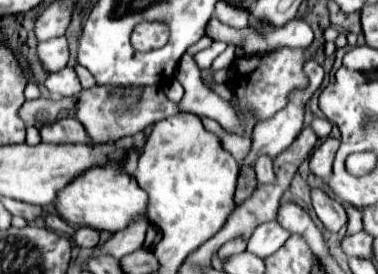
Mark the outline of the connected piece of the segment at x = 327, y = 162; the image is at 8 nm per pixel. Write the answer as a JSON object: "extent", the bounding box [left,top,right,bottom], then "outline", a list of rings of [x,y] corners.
{"extent":[309,137,339,179],"outline":[[[327,137],[317,149],[315,153],[311,155],[311,161],[309,161],[309,167],[311,171],[321,177],[321,179],[327,179],[331,175],[331,167],[333,167],[333,159],[335,159],[335,153],[339,149],[339,139],[333,139],[333,137]]]}

